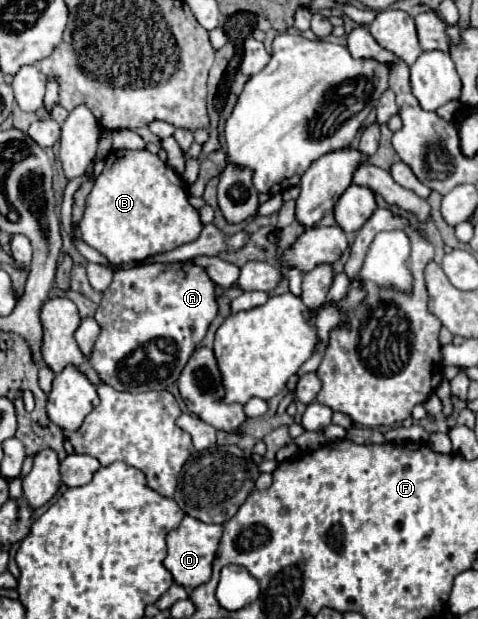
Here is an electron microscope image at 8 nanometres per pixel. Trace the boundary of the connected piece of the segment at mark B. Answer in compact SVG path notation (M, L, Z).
M113 150L113 152L109 152L109 156L105 158L105 168L97 176L97 180L87 196L85 212L79 222L81 238L91 248L101 252L115 264L139 262L139 260L145 260L159 252L179 248L187 242L197 240L201 230L203 230L203 222L199 218L199 210L191 206L183 178L169 164L159 160L157 154L151 154L149 150Z

